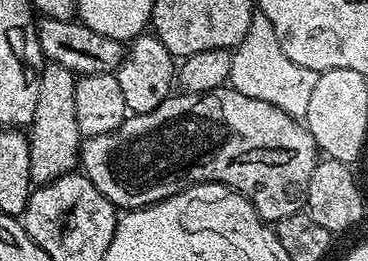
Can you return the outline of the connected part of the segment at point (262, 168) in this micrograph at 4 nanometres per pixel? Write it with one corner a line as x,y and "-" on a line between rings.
225,85
205,94
176,93
150,113
124,119
117,131
85,138
80,144
79,170
117,209
149,207
196,183
224,183
245,195
265,221
297,214
305,206
307,186
318,162
314,137
303,122
266,101
246,97

